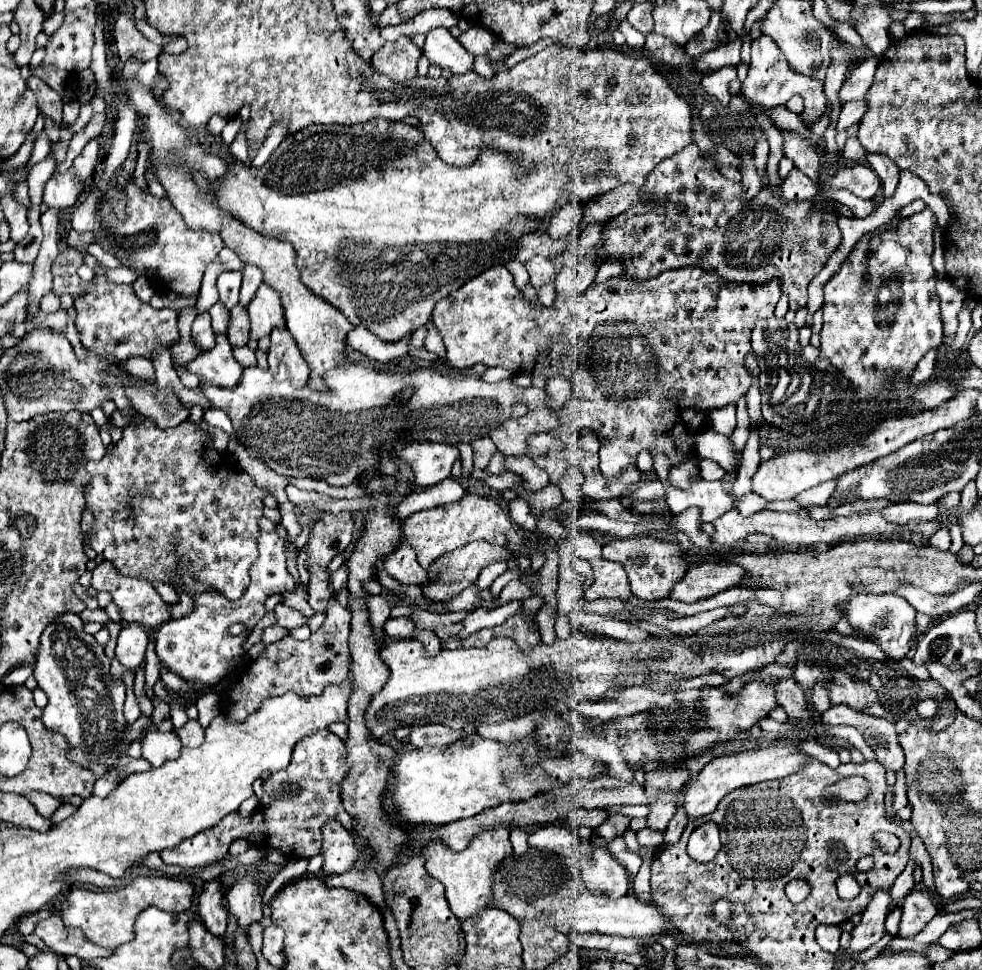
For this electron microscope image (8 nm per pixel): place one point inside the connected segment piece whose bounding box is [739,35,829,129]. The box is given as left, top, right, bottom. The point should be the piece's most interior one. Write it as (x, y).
(771, 82)

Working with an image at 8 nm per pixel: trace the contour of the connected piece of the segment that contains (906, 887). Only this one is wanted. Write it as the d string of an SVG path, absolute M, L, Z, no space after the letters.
M909 861L907 863L907 867L905 867L905 871L895 879L895 883L893 883L893 887L891 887L891 899L893 899L893 903L897 903L897 901L901 901L913 887L915 887L915 881L913 881L913 869L915 869L915 863L917 861Z

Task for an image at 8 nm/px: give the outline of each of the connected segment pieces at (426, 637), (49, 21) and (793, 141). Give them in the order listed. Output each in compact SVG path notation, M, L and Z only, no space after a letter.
M417 629L414 638L422 644L427 656L435 656L442 650L441 641L433 631Z
M53 13L51 17L45 19L45 23L43 23L43 31L45 31L47 35L53 35L53 33L61 27L61 23L63 23L63 13Z
M793 131L783 133L783 137L785 137L785 157L793 159L799 171L803 171L811 181L819 183L821 181L821 159L815 153L815 149L811 149L809 139Z

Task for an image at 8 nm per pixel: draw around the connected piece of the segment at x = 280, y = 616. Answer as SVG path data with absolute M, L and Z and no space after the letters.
M277 605L275 607L275 613L277 613L277 625L281 625L281 627L295 629L295 627L307 625L307 617L301 615L299 611L291 609L289 605Z

